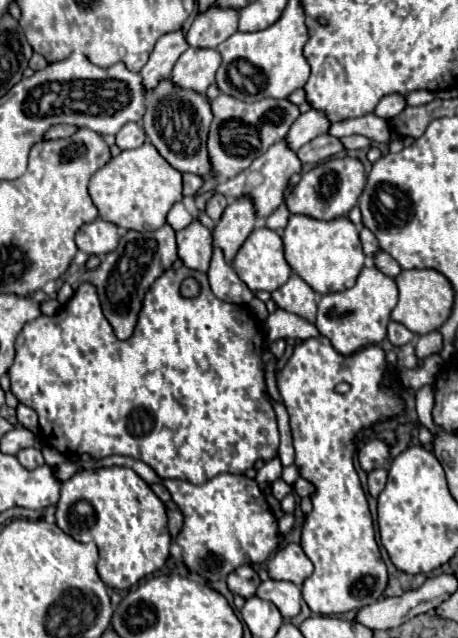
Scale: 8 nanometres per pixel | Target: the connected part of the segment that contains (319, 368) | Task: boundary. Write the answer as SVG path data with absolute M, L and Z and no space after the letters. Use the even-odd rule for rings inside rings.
M320 335L298 343L294 347L294 353L288 357L286 365L282 369L276 367L274 371L282 403L290 415L290 429L296 449L296 467L300 471L300 477L314 485L314 493L310 495L314 509L310 515L306 515L306 521L302 525L300 545L314 565L314 573L302 585L302 597L308 603L308 607L318 615L338 615L372 605L380 599L388 583L388 571L382 561L378 543L374 539L368 501L354 467L354 457L358 453L358 433L362 429L370 429L382 421L390 421L404 413L406 401L400 397L400 383L396 379L396 373L392 373L392 383L388 387L382 383L388 367L390 365L386 361L386 353L378 345L364 347L362 351L356 351L346 357L338 353L326 337ZM338 383L348 383L350 391L336 393Z

